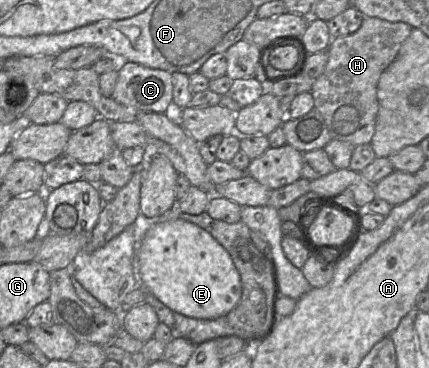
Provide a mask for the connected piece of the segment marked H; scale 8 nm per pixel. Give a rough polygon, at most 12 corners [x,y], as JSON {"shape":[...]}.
{"shape":[[364,17],[311,90],[331,139],[371,143],[379,79],[413,27]]}

